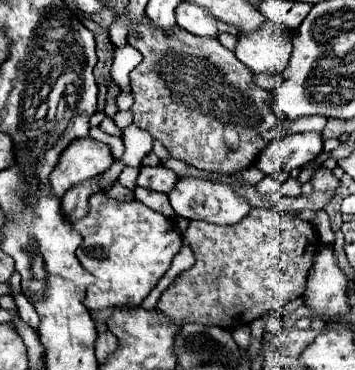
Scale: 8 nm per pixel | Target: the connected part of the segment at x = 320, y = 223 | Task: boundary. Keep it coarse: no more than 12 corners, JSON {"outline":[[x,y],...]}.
{"outline":[[324,210],[316,212],[314,228],[324,244],[334,242],[330,218]]}

